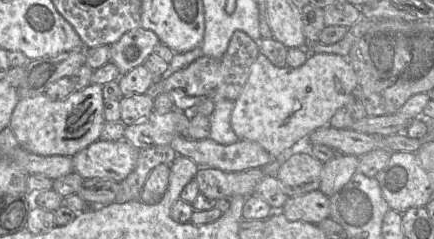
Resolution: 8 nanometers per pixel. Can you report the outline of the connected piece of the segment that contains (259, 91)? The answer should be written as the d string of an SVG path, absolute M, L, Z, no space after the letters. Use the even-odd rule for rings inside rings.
M259 53L234 102L231 128L239 140L257 142L276 158L293 145L307 140L313 131L329 125L336 111L345 107L356 86L357 75L348 58L341 55L310 53L300 67L278 68Z

